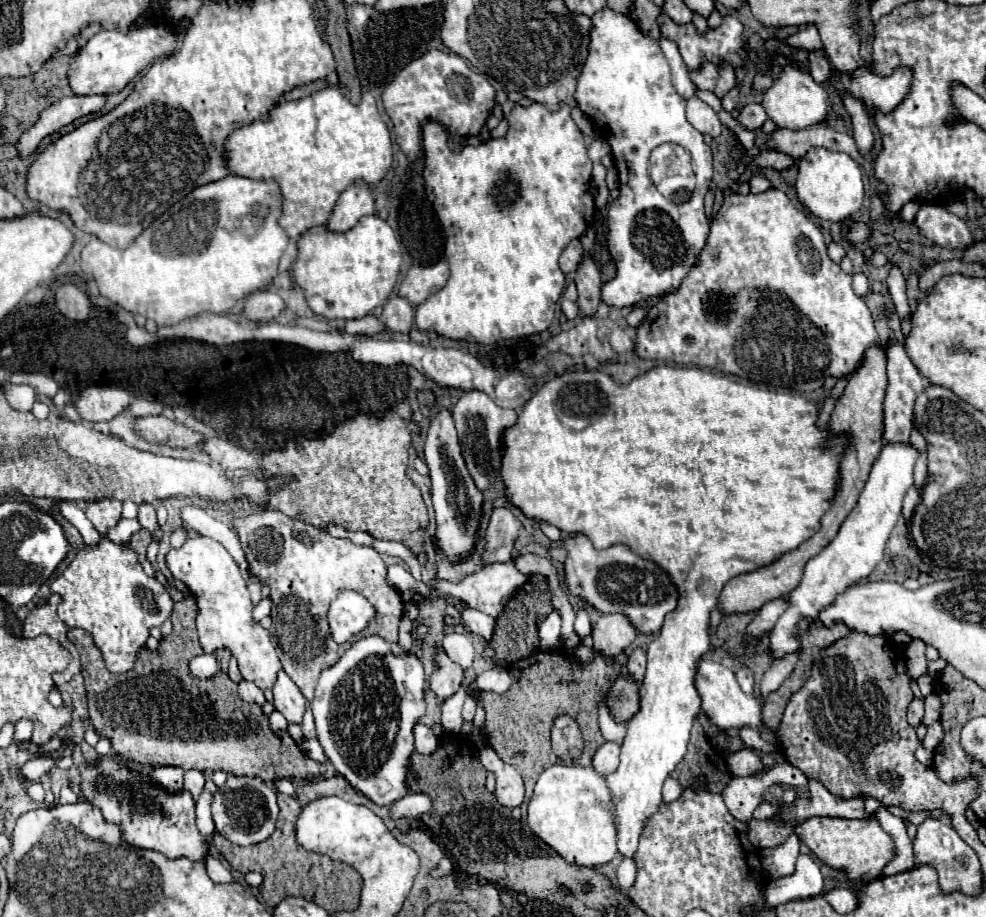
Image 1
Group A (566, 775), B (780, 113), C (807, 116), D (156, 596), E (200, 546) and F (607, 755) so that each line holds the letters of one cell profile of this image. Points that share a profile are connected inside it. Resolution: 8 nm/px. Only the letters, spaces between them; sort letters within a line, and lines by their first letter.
A
B C
D
E
F

